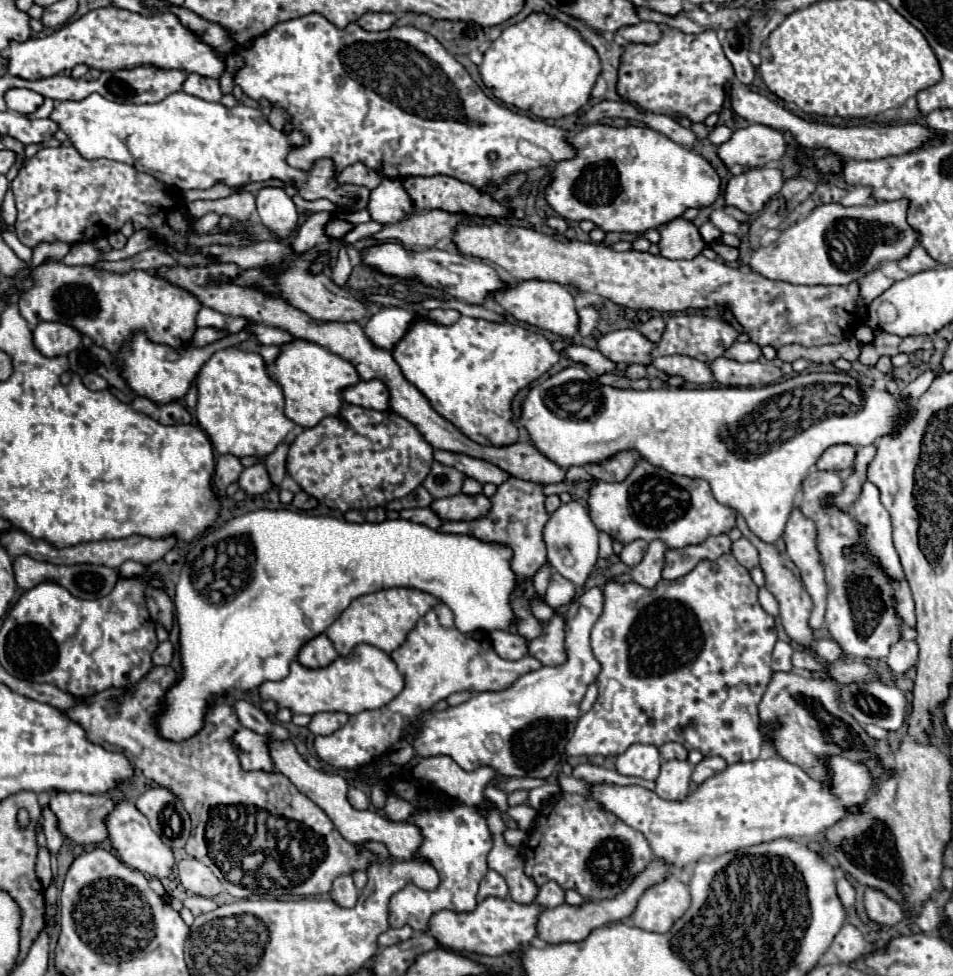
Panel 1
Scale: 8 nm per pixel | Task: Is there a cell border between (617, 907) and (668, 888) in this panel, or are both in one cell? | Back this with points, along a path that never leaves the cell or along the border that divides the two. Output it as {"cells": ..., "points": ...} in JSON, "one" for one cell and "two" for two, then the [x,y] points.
{"cells":"two","points":[[633,914],[638,900],[647,890],[647,887],[660,883],[665,877],[674,873]]}

